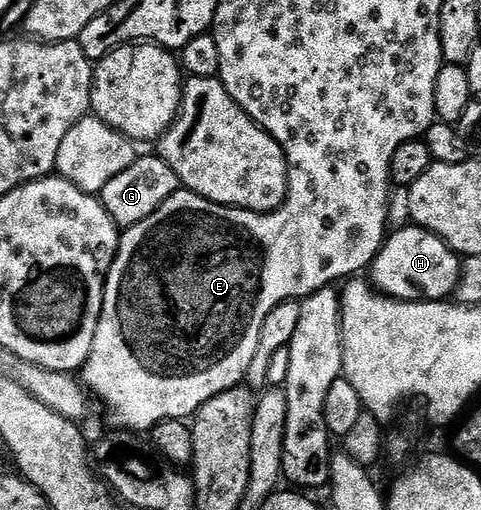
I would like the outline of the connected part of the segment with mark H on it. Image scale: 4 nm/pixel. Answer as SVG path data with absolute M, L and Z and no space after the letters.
M408 223L405 229L387 234L383 247L376 252L376 258L371 263L370 281L385 297L394 297L398 301L442 301L455 294L460 282L461 264L461 258L441 237L434 235L429 229L421 229L415 223Z

